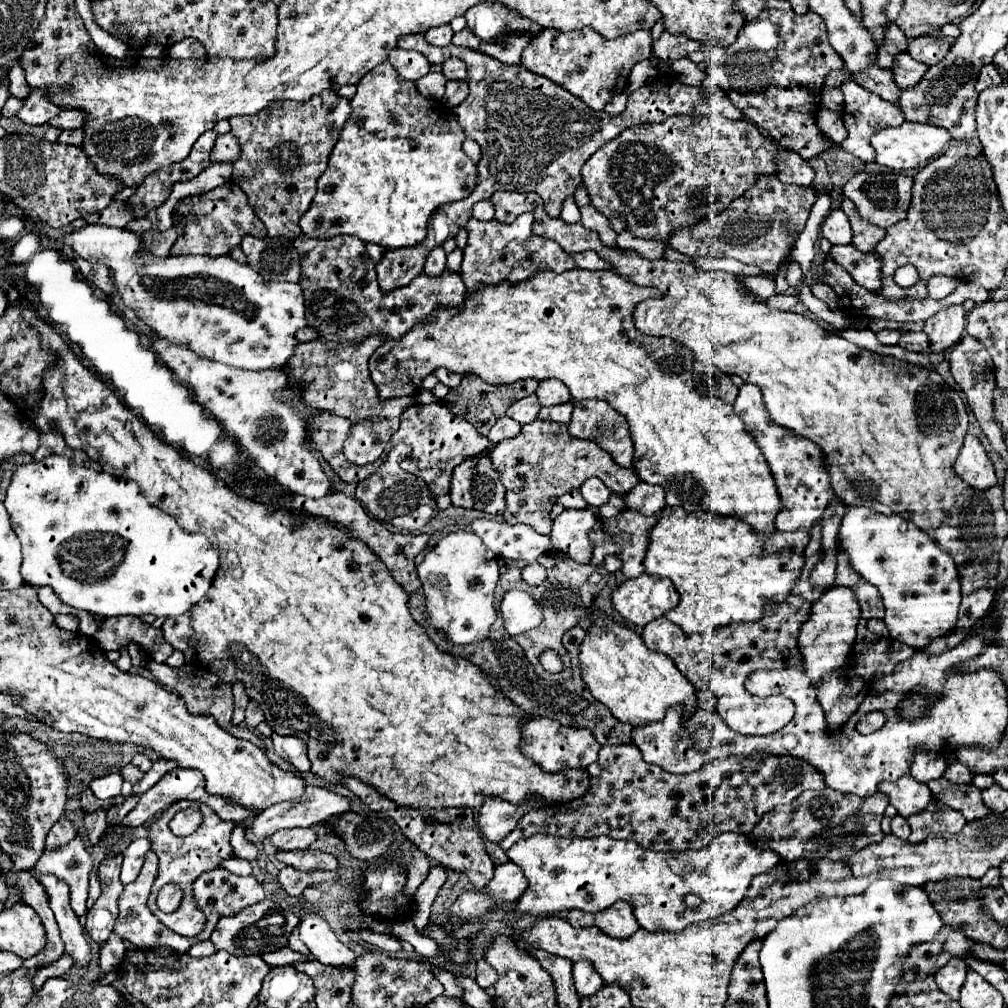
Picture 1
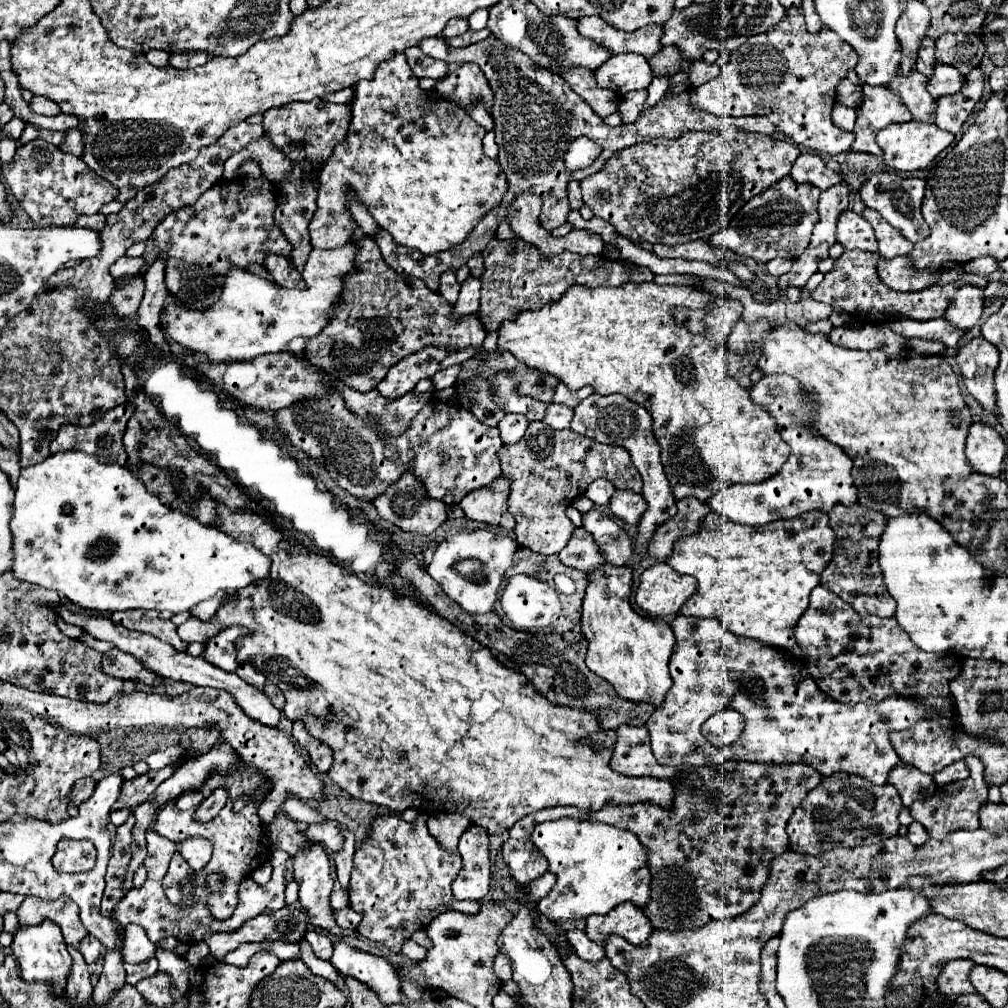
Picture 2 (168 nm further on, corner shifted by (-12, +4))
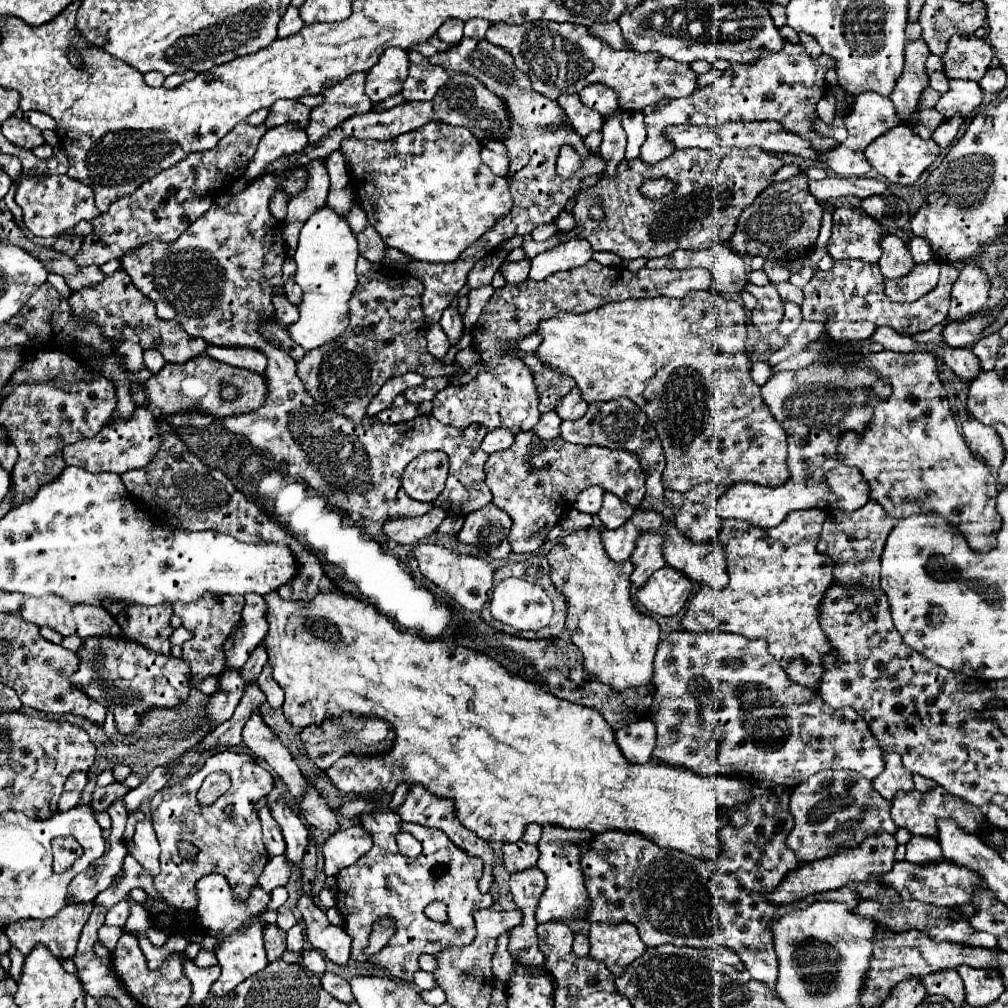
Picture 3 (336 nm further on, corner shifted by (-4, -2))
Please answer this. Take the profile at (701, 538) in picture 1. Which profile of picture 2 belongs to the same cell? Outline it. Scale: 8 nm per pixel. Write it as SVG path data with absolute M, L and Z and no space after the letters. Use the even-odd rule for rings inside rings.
M710 510L704 516L698 532L676 540L672 554L666 558L666 564L670 564L676 572L690 574L698 580L696 594L692 594L692 600L682 606L680 614L694 618L716 618L724 628L738 636L756 638L766 644L786 648L798 656L800 650L792 628L808 608L810 592L820 584L820 574L832 558L834 538L836 534L832 534L828 516L824 512L808 512L794 520L772 522L766 526L742 526L720 512Z

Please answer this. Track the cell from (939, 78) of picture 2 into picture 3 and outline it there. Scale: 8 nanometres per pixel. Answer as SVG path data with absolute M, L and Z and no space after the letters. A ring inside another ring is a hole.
M950 80L950 90L942 94L940 102L936 104L936 110L952 118L960 114L962 118L970 118L972 112L982 104L984 92L982 88L972 80Z

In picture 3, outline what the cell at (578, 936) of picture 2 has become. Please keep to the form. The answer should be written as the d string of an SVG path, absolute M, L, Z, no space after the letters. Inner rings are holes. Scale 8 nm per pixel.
M576 934L574 936L574 954L576 956L588 956L588 950L590 950L590 942L588 942L588 938L586 936L582 936L582 934Z

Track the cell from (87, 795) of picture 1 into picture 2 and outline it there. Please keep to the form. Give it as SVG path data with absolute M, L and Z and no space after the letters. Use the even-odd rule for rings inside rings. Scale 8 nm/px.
M80 778L74 784L72 794L70 794L70 800L74 802L74 806L80 806L82 802L86 802L90 798L90 794L94 792L94 786L96 786L96 782L92 778Z

